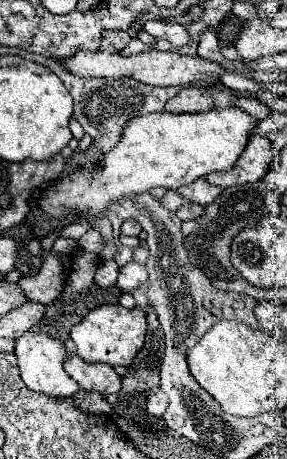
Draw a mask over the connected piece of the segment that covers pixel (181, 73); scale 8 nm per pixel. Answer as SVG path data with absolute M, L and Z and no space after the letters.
M149 49L131 57L123 57L119 53L107 53L107 51L79 51L79 55L65 61L59 59L59 61L69 71L81 77L135 77L149 85L183 85L195 81L209 81L209 79L217 79L225 69L223 65L213 63L209 59L201 59L197 55L187 57L175 51L157 51L157 49Z

